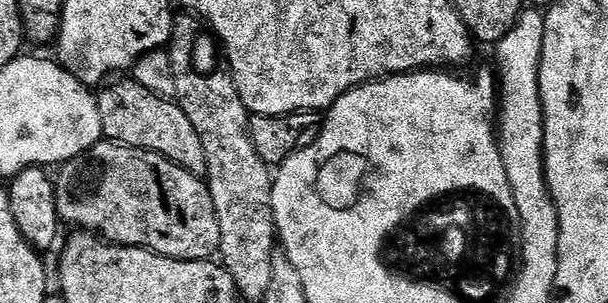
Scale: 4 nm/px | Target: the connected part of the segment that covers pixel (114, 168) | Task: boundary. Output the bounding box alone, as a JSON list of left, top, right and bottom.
[54,142,219,260]

